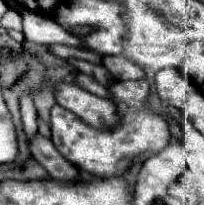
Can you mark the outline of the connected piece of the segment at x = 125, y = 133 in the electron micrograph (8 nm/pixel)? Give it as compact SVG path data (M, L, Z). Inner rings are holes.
M117 81L111 89L113 93L113 101L119 107L119 113L123 113L123 119L119 127L111 129L111 131L97 131L89 125L85 125L79 117L75 117L73 113L69 113L67 109L55 105L51 109L51 141L57 147L57 151L71 161L75 167L79 167L81 171L93 175L93 177L121 177L129 165L133 163L133 159L141 157L145 159L145 155L155 155L159 153L167 141L169 141L169 129L167 123L159 117L153 115L145 109L145 101L137 99L137 97L147 97L149 95L149 85L147 81Z

